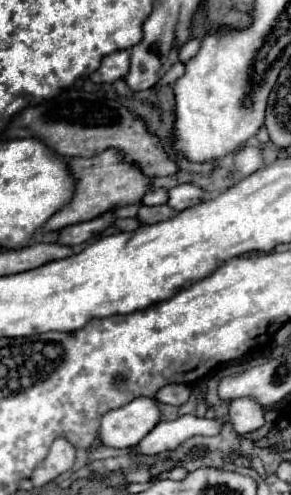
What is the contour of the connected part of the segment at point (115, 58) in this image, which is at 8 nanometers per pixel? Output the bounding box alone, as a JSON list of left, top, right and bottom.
[91,51,129,83]

